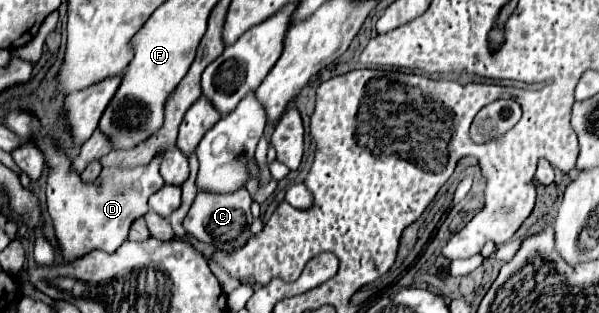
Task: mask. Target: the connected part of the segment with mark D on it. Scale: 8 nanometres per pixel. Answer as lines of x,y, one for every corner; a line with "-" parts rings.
35,136
33,144
41,150
45,166
49,168
45,190
47,212
51,216
59,252
65,264
73,264
91,250
103,250
107,254
113,254
127,240
131,224
149,212
147,198
165,184
159,174
159,158
155,158
155,162
147,166
147,170
143,170
143,166
113,166
103,168
95,182
83,182
71,166
73,158
65,150
61,150
55,140
47,136

